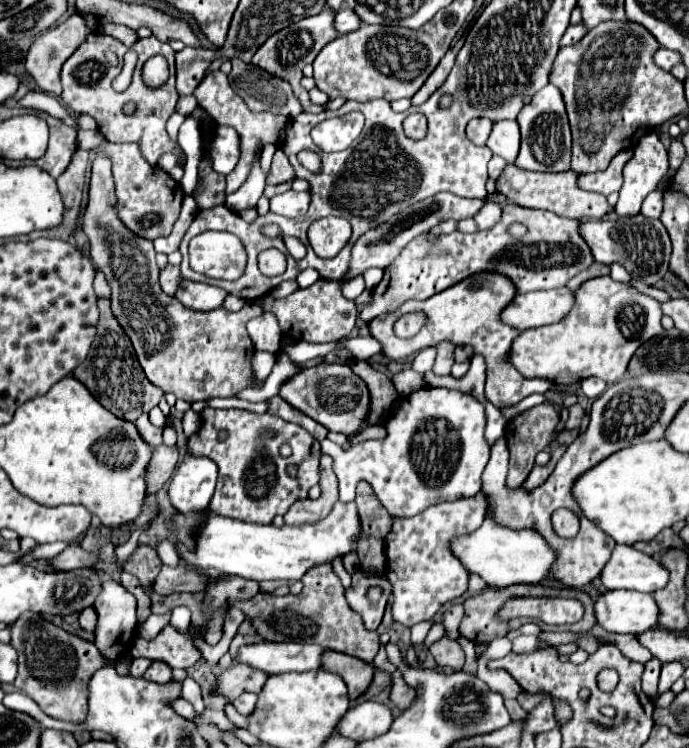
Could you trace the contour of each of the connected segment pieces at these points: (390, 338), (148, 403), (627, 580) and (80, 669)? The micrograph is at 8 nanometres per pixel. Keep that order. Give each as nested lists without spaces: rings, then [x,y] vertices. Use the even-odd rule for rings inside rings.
[[[479,272],[473,274],[455,286],[449,286],[447,290],[435,294],[429,300],[407,300],[401,308],[381,314],[375,320],[369,322],[371,336],[375,336],[383,344],[383,354],[393,360],[403,360],[407,356],[415,356],[423,348],[437,346],[437,342],[451,342],[455,346],[471,346],[475,354],[483,354],[485,366],[487,366],[487,384],[485,384],[485,396],[493,404],[515,404],[521,398],[533,393],[544,394],[551,386],[551,382],[545,380],[527,380],[523,378],[517,368],[509,360],[509,350],[515,338],[521,334],[517,328],[507,326],[501,320],[501,312],[511,304],[511,300],[517,296],[517,288],[505,274],[499,272]],[[405,310],[423,310],[427,314],[427,324],[421,328],[421,332],[413,338],[397,338],[393,334],[393,324],[399,316],[405,314]]]
[[[99,300],[99,310],[101,310],[101,318],[99,318],[99,324],[97,324],[97,338],[91,346],[87,360],[73,370],[73,376],[79,382],[83,382],[89,388],[89,392],[111,414],[115,414],[123,420],[135,422],[141,414],[149,412],[151,408],[155,408],[159,404],[163,392],[145,378],[145,372],[137,362],[137,356],[135,356],[135,350],[129,342],[129,336],[113,320],[109,300]]]
[[[617,544],[611,560],[601,572],[601,580],[609,590],[629,588],[653,594],[667,586],[669,570],[659,560],[635,550],[633,546]]]
[[[23,614],[13,624],[11,644],[19,654],[19,674],[13,684],[29,694],[47,716],[63,722],[85,722],[89,680],[107,660],[95,644],[41,620],[39,614]]]

